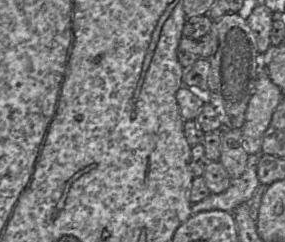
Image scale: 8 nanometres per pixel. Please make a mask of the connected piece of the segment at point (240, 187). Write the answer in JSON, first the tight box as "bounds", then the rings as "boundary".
{"bounds":[192,154,261,214],"boundary":[[[261,154],[248,156],[246,170],[241,177],[231,179],[231,184],[226,191],[219,194],[211,193],[204,200],[192,204],[192,214],[215,209],[233,212],[239,205],[249,203],[261,184],[257,175],[257,166]]]}

